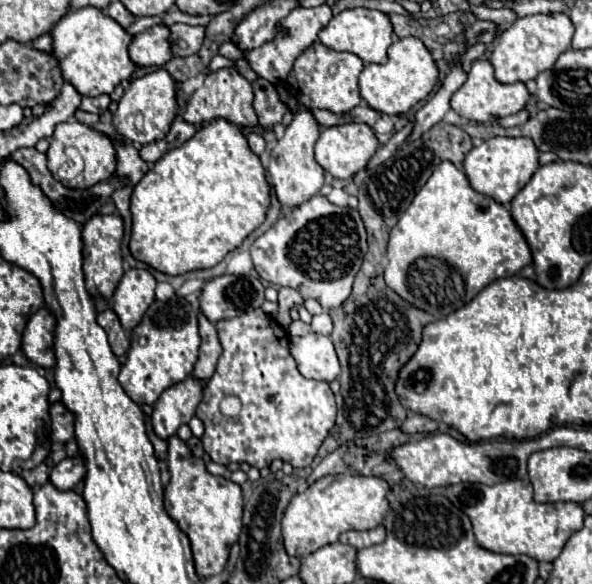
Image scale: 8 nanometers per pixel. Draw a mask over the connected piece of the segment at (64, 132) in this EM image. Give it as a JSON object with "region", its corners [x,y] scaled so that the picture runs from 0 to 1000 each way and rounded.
{"region":[[[110,207],[110,211],[100,211],[100,214],[93,217],[93,228],[90,228],[90,235],[86,235],[86,248],[83,248],[83,259],[79,259],[83,289],[86,289],[86,296],[90,296],[93,303],[96,303],[96,289],[103,286],[106,259],[110,259],[110,252],[117,252],[117,248],[127,252],[127,255],[140,265],[140,272],[144,272],[144,293],[140,293],[137,300],[130,300],[127,307],[113,310],[117,320],[133,320],[133,324],[137,324],[137,320],[154,320],[157,313],[177,310],[177,307],[184,307],[184,303],[194,296],[198,262],[194,262],[191,241],[188,241],[181,231],[174,231],[174,228],[167,228],[167,224],[140,214],[140,211],[133,211],[133,207]]]}

